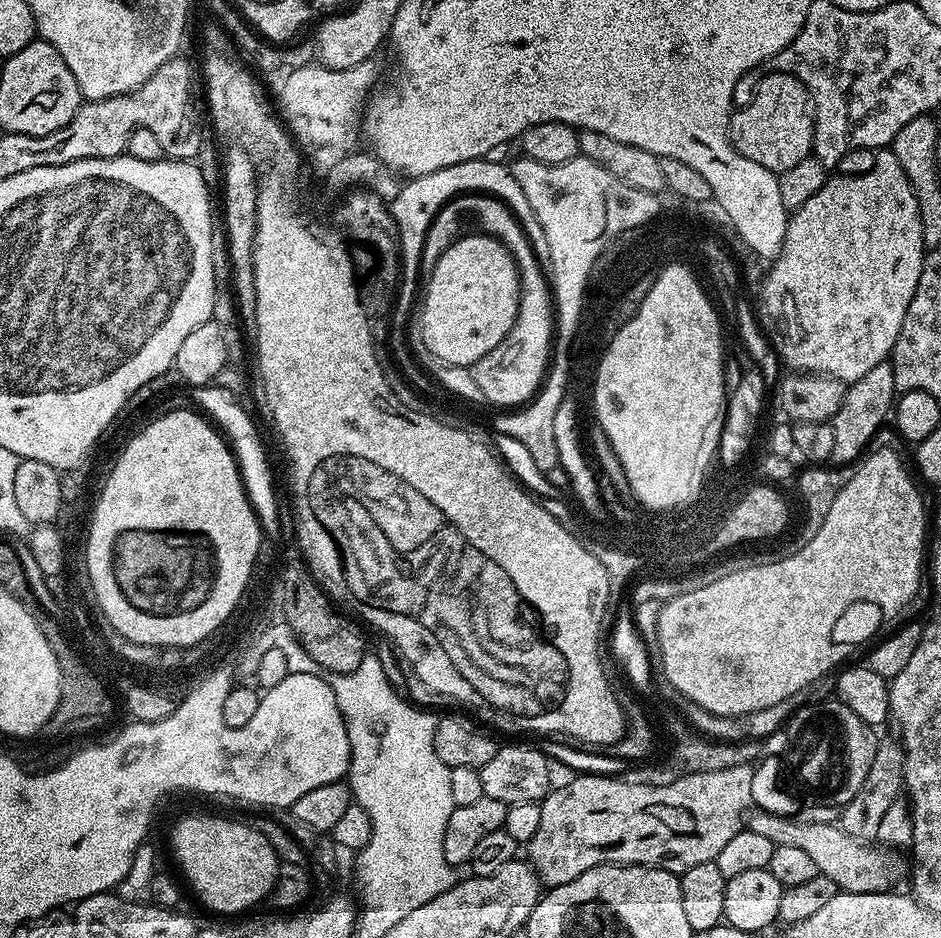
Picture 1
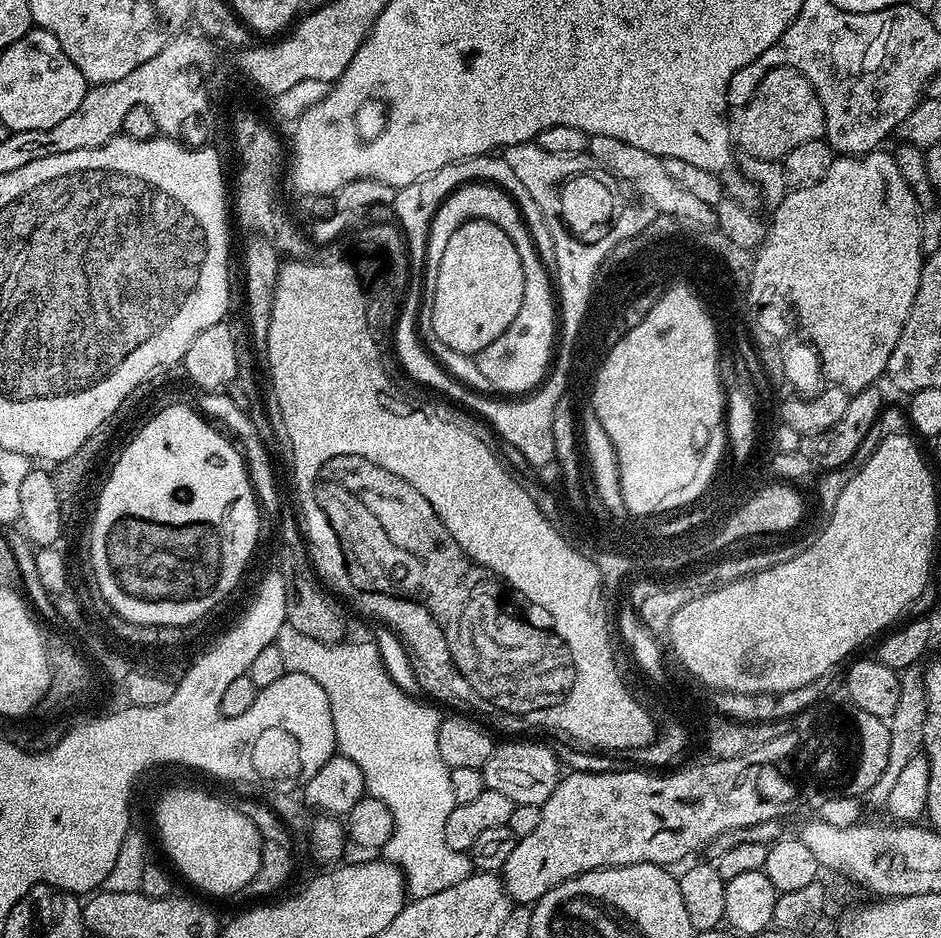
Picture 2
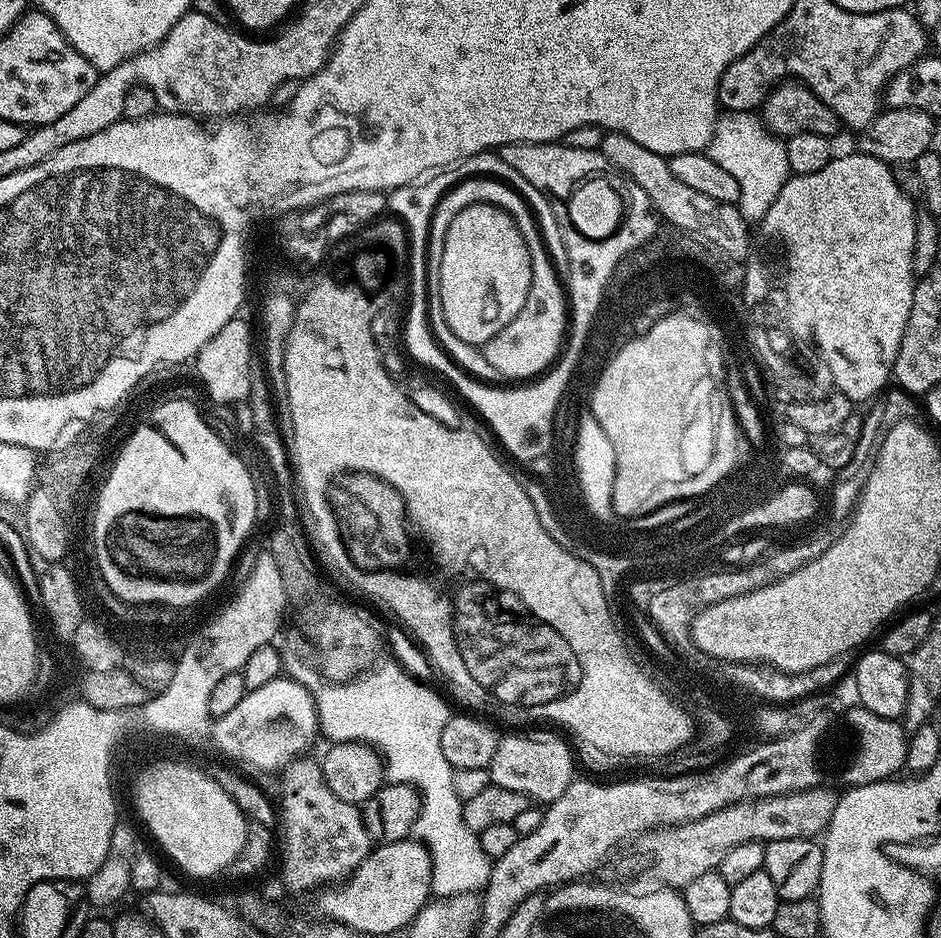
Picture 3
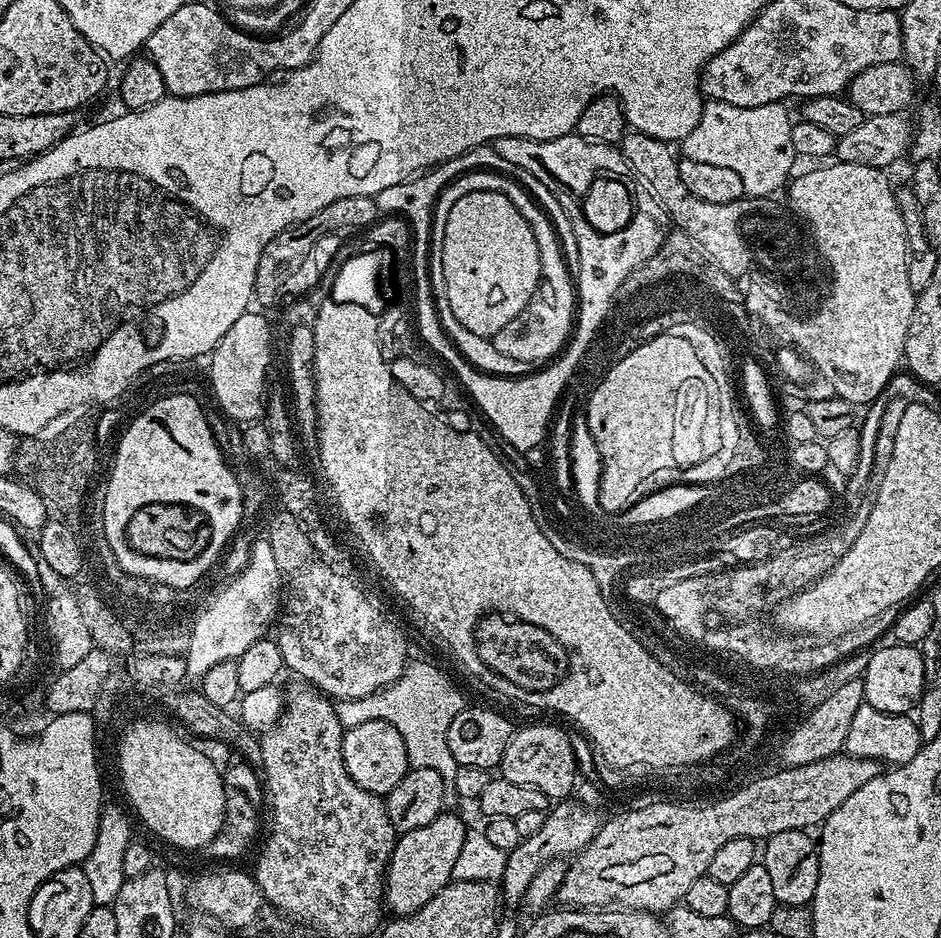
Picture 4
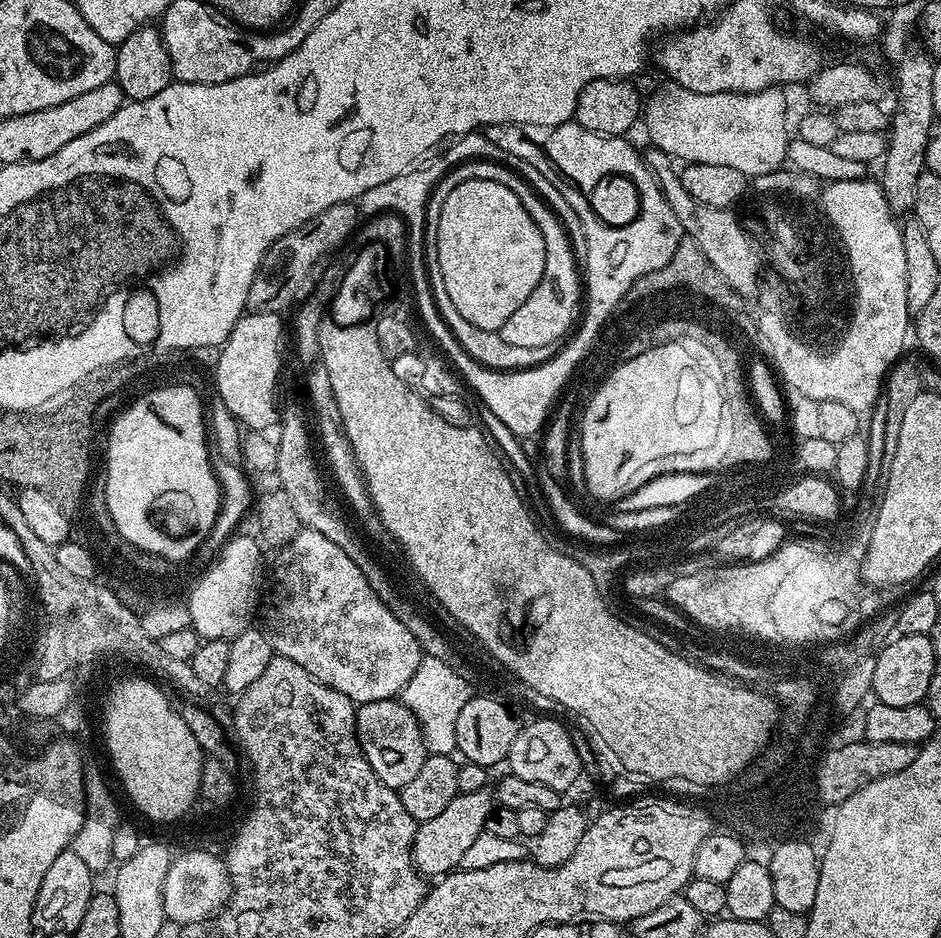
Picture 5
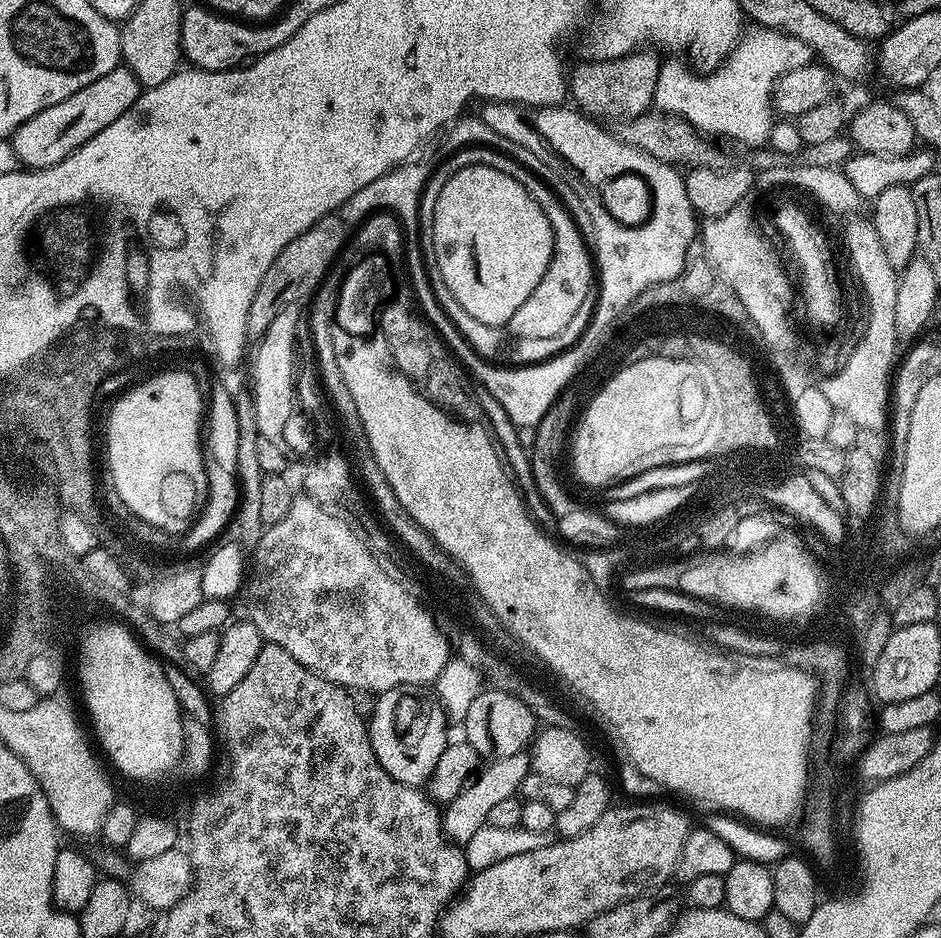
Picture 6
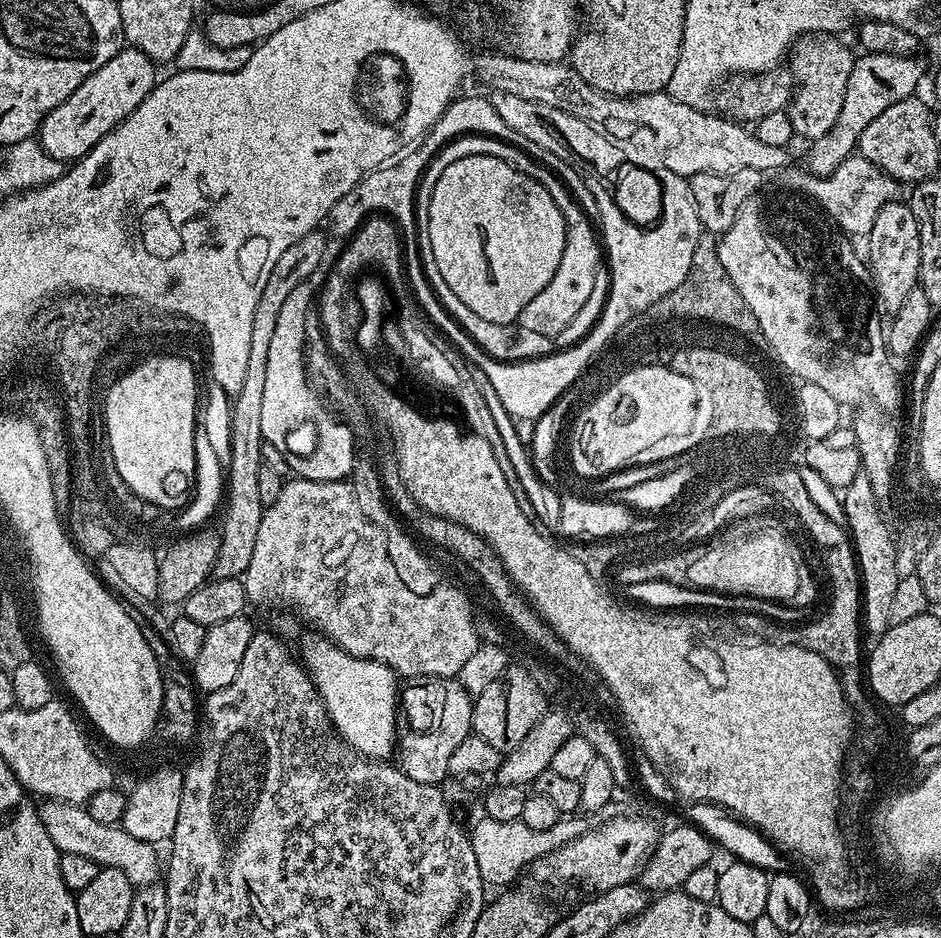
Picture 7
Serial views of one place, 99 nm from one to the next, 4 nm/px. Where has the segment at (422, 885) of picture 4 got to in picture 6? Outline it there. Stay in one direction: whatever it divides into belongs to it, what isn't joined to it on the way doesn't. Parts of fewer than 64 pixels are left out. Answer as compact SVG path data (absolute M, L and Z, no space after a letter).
M527 751L510 754L510 758L489 760L477 771L475 777L464 785L464 788L449 804L443 805L442 819L444 834L451 843L463 846L482 830L488 823L490 809L499 806L505 798L517 795L522 786L522 778L526 778L530 771L530 756Z

